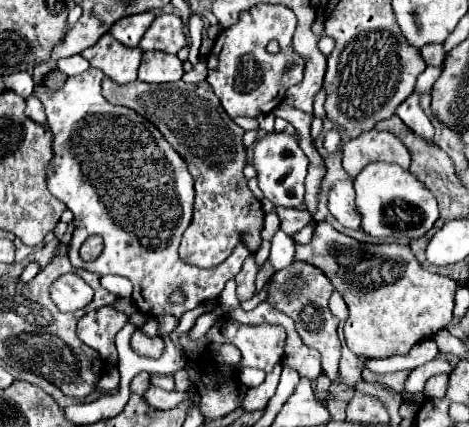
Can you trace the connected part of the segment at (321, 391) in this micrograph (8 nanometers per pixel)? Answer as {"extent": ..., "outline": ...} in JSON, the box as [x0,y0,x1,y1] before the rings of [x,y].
{"extent":[315,375,331,405],"outline":[[[319,375],[319,377],[315,379],[315,401],[317,401],[317,403],[325,405],[325,399],[327,399],[327,395],[329,395],[329,385],[331,385],[331,381],[329,381],[325,375]]]}

